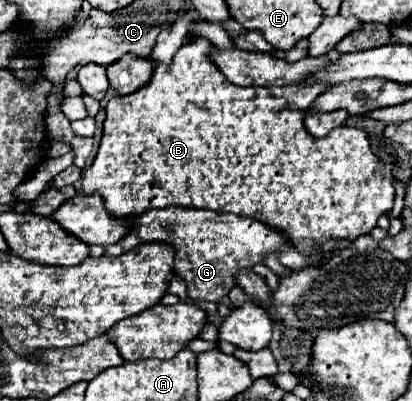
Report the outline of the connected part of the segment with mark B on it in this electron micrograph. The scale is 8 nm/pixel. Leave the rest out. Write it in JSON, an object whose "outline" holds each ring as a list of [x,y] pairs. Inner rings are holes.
{"outline":[[[205,37],[195,39],[193,43],[183,45],[175,57],[173,63],[169,67],[163,67],[157,63],[155,73],[151,83],[145,85],[145,89],[141,87],[139,91],[131,93],[131,95],[116,96],[107,103],[107,119],[105,119],[105,131],[103,131],[103,139],[97,151],[95,161],[83,171],[83,193],[93,195],[99,193],[105,199],[105,207],[109,213],[119,215],[119,217],[129,217],[129,215],[141,215],[149,209],[157,209],[157,207],[165,207],[165,205],[177,205],[177,207],[195,207],[195,209],[211,209],[211,211],[223,211],[223,213],[235,213],[235,215],[243,215],[243,217],[255,217],[261,223],[281,231],[289,243],[293,243],[293,247],[301,253],[309,253],[313,247],[317,247],[315,243],[319,243],[319,249],[323,249],[325,253],[331,251],[335,247],[335,243],[339,239],[351,239],[355,241],[361,235],[371,233],[371,229],[377,225],[377,219],[381,215],[385,215],[387,211],[391,211],[393,207],[393,199],[395,199],[395,187],[393,187],[393,175],[391,175],[391,165],[381,163],[369,145],[367,133],[363,129],[355,129],[355,127],[339,127],[333,129],[333,133],[325,135],[325,139],[313,139],[313,135],[309,135],[303,127],[303,111],[307,111],[309,103],[319,95],[330,89],[332,85],[323,83],[313,84],[313,87],[303,87],[303,85],[293,85],[289,89],[285,87],[237,87],[233,83],[229,83],[221,71],[209,61],[209,51],[211,51],[211,43]]]}

